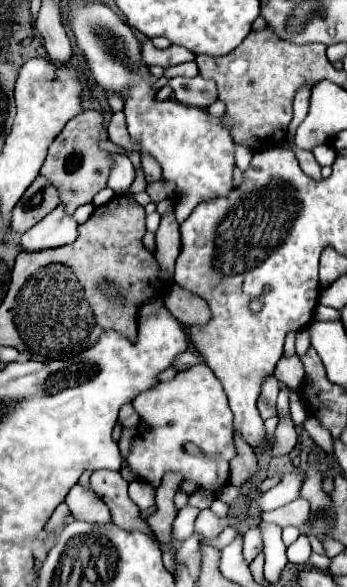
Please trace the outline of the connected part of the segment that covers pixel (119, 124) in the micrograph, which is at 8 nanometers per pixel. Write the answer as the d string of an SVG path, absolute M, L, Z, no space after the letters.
M114 113L114 115L112 115L112 121L110 121L110 125L108 125L108 135L110 135L110 141L112 141L112 143L124 147L126 151L136 151L136 153L140 153L140 151L138 151L138 145L136 145L138 141L132 141L132 139L130 139L130 133L128 133L128 129L126 129L124 113Z

